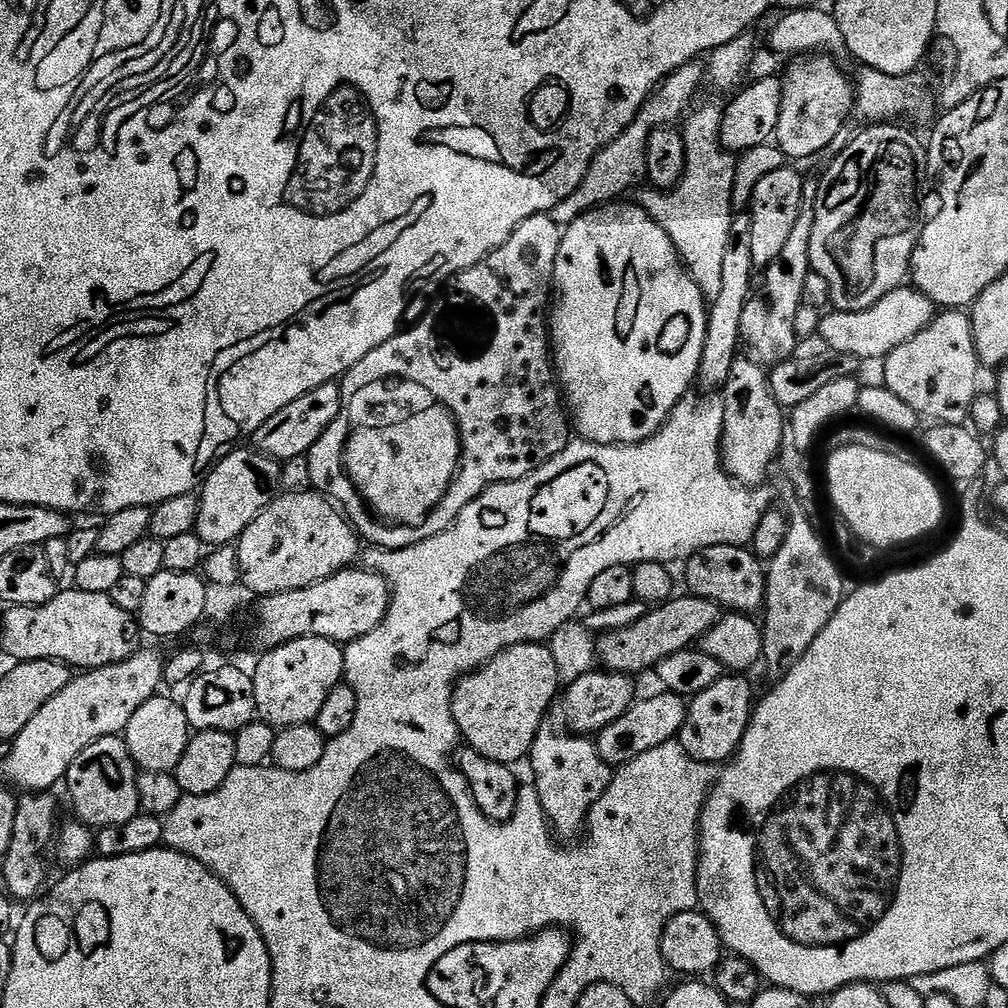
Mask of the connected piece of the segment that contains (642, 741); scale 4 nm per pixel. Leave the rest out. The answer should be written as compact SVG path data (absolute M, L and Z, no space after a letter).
M660 690L657 696L637 699L614 722L610 722L595 737L594 743L598 754L609 766L629 764L638 754L646 754L646 750L654 750L663 744L671 744L679 737L682 722L686 722L688 700L683 696L675 696L667 690Z

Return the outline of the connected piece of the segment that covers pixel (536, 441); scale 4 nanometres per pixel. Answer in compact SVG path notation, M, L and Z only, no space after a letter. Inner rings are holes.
M551 215L531 216L526 218L526 222L522 222L514 230L514 234L510 234L510 238L501 248L495 248L493 252L480 264L476 264L473 268L466 269L465 272L457 272L455 276L447 281L448 284L444 288L444 293L437 298L432 304L432 309L413 326L412 329L401 330L396 335L390 337L386 342L382 342L382 346L378 346L374 350L367 352L349 372L344 373L339 381L341 396L356 392L361 385L368 384L369 381L376 380L377 377L393 375L402 381L410 383L418 382L419 385L427 385L431 388L432 395L436 399L440 399L446 407L449 407L455 413L456 425L460 431L460 467L456 469L456 476L452 480L452 485L446 490L446 494L438 502L438 506L434 506L434 510L421 524L411 526L393 526L387 522L381 522L374 518L373 513L369 510L364 500L358 495L351 481L348 479L344 470L344 451L345 446L344 435L346 425L342 417L338 417L330 424L326 430L326 434L322 434L322 438L318 438L318 442L314 442L314 446L310 446L306 463L308 463L308 476L312 479L311 487L315 491L328 497L329 501L342 513L349 526L354 529L356 535L360 537L365 545L371 546L376 550L391 550L393 548L405 548L406 546L414 546L418 542L422 542L426 538L434 538L434 534L442 534L446 530L450 530L450 526L456 524L458 514L462 514L462 510L466 510L466 506L470 506L470 502L474 502L474 498L478 498L484 493L489 484L505 484L511 480L521 480L524 476L529 476L535 468L540 468L550 458L554 458L562 450L566 450L566 446L570 443L570 416L566 411L565 401L562 399L561 389L558 387L558 377L554 371L554 357L550 351L550 301L554 296L554 262L558 258L558 246L562 235L561 225L556 224Z

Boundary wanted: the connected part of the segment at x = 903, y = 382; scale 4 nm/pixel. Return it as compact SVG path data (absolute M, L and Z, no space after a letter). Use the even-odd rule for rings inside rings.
M944 310L933 315L931 322L918 334L914 334L914 338L902 342L902 346L884 357L882 367L883 386L906 402L906 405L913 407L921 418L929 416L932 422L963 425L969 419L969 408L978 395L976 383L979 382L982 371L982 365L976 356L976 344L972 341L969 313L964 310Z

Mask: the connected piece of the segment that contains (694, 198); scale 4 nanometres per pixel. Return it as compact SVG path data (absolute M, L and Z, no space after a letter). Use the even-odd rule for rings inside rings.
M712 104L698 108L682 124L686 146L684 177L667 194L656 194L646 208L660 223L662 230L666 230L670 242L674 242L676 253L700 291L711 298L722 290L722 257L734 215L732 191L737 161L733 153L720 145L721 109Z

